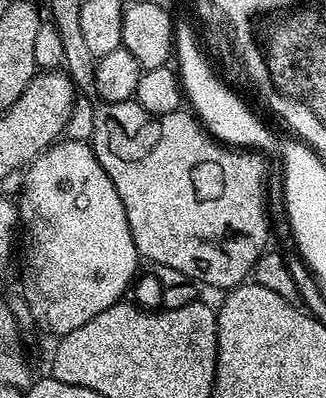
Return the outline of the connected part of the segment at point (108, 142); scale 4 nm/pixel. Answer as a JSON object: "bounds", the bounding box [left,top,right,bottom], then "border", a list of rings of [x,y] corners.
{"bounds":[90,99,269,289],"border":[[[130,99],[121,103],[101,102],[99,106],[100,108],[92,115],[92,136],[90,136],[92,151],[98,157],[102,169],[106,169],[110,181],[114,181],[114,189],[118,189],[118,197],[122,197],[122,205],[126,209],[126,221],[130,221],[130,233],[134,237],[134,245],[139,255],[145,260],[149,259],[156,267],[178,269],[178,273],[186,273],[188,279],[200,285],[209,283],[212,287],[224,287],[223,289],[239,287],[251,276],[258,257],[263,255],[269,246],[264,239],[264,211],[260,211],[260,170],[262,170],[260,157],[253,151],[227,150],[214,143],[208,143],[208,132],[205,131],[204,124],[195,114],[184,109],[165,115],[152,115],[146,109],[142,109],[142,105]]]}

